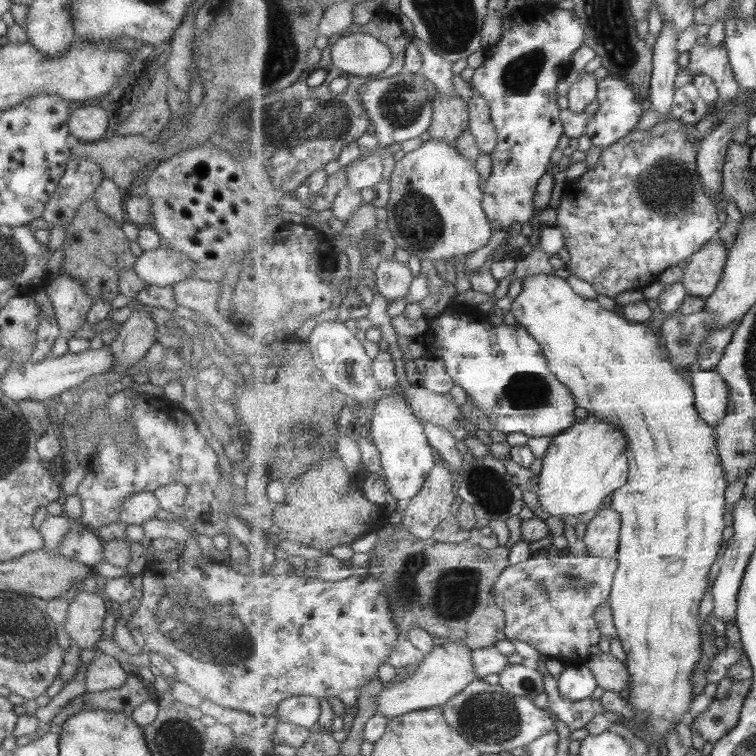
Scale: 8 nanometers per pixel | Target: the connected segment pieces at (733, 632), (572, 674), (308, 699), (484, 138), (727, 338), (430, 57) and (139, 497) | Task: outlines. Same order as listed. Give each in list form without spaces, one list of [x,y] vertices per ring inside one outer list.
[[[734,622],[727,624],[727,636],[725,636],[725,639],[725,648],[717,651],[715,662],[713,662],[711,670],[707,672],[709,682],[718,684],[727,675],[730,667],[743,656],[740,632]]]
[[[587,664],[580,666],[566,665],[558,676],[562,698],[579,702],[592,696],[599,688],[596,676]]]
[[[294,696],[280,704],[277,716],[282,721],[312,730],[317,727],[317,720],[321,716],[321,704],[318,698],[312,696]]]
[[[472,90],[472,99],[470,100],[470,129],[476,136],[479,148],[491,154],[497,146],[497,131],[492,119],[492,110],[489,102],[477,92]]]
[[[733,322],[721,330],[713,332],[709,338],[705,339],[705,345],[697,348],[697,364],[700,370],[713,370],[717,371],[727,346],[729,346],[735,331],[741,326],[740,322]]]
[[[414,35],[412,38],[419,50],[424,56],[424,66],[421,68],[421,74],[425,75],[431,82],[435,83],[438,92],[443,94],[451,94],[455,96],[453,91],[453,62],[445,60],[440,54],[437,54],[431,44],[425,42],[422,38]]]
[[[136,492],[121,503],[119,521],[125,525],[141,525],[146,520],[153,518],[158,510],[160,510],[158,500],[152,492]]]

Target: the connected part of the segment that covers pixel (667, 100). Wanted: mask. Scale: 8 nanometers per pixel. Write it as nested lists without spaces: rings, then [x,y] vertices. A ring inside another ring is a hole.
[[[663,20],[663,27],[654,45],[654,71],[650,86],[651,109],[659,114],[659,121],[663,121],[662,114],[671,112],[676,94],[676,78],[682,66],[679,65],[679,51],[677,48],[680,34],[671,21]]]

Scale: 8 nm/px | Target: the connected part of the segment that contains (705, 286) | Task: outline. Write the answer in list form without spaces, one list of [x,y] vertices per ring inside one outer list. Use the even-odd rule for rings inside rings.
[[[717,236],[692,256],[682,274],[682,284],[689,295],[708,299],[716,293],[728,264],[728,251],[728,246]]]

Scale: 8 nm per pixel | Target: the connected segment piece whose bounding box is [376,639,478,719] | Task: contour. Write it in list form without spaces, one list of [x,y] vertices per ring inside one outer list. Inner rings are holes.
[[[451,639],[442,645],[437,645],[433,652],[426,655],[424,662],[418,665],[415,673],[407,679],[400,679],[384,685],[377,695],[377,713],[383,713],[387,718],[395,718],[416,710],[427,710],[445,705],[461,694],[473,681],[478,679],[474,667],[473,650],[470,645],[458,643]]]

